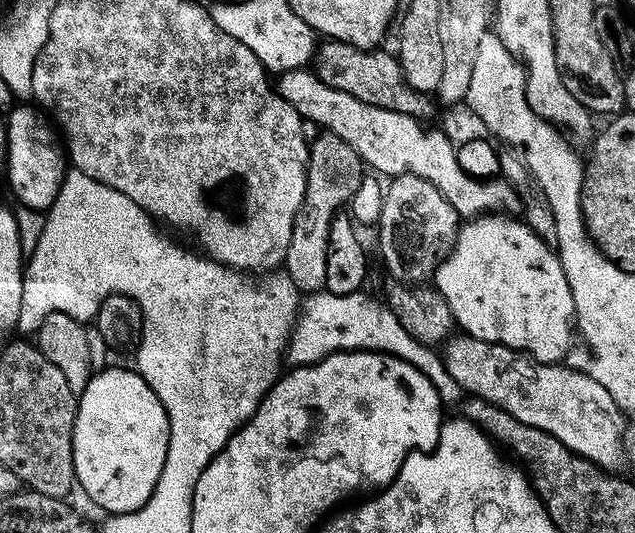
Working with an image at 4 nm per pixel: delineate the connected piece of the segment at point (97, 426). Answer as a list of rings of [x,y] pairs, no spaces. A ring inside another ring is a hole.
[[[133,368],[97,370],[78,397],[78,414],[74,424],[72,455],[74,456],[74,476],[83,489],[107,514],[131,513],[152,495],[156,479],[164,467],[164,455],[168,455],[168,415],[156,399],[156,391]]]

